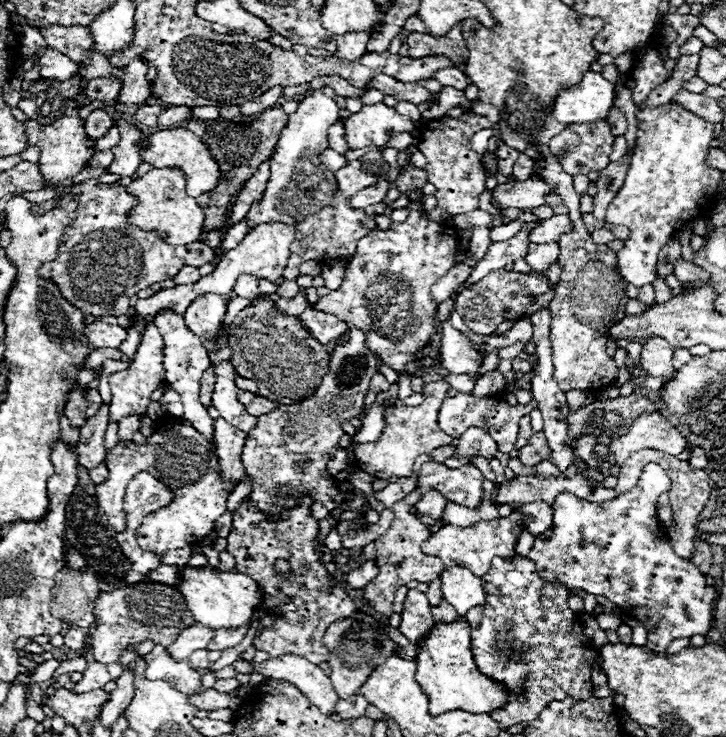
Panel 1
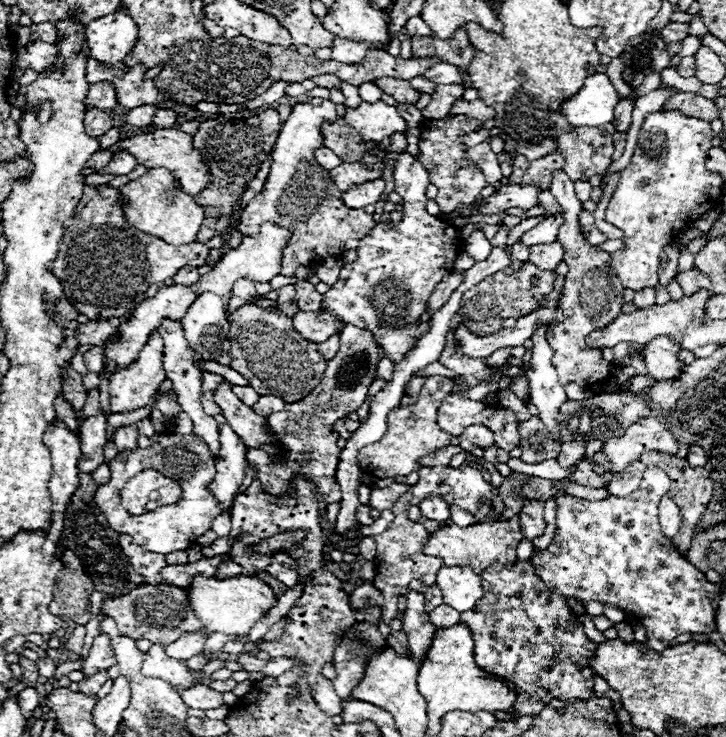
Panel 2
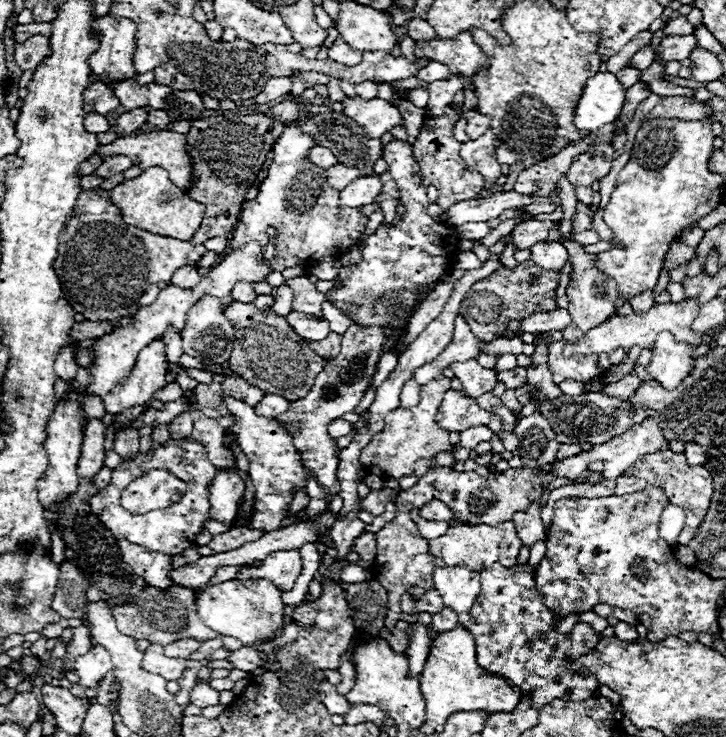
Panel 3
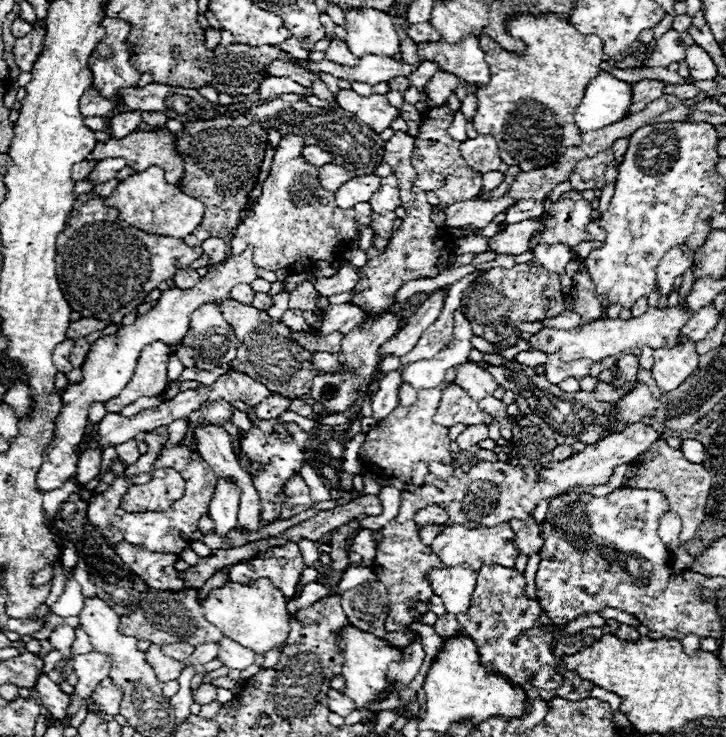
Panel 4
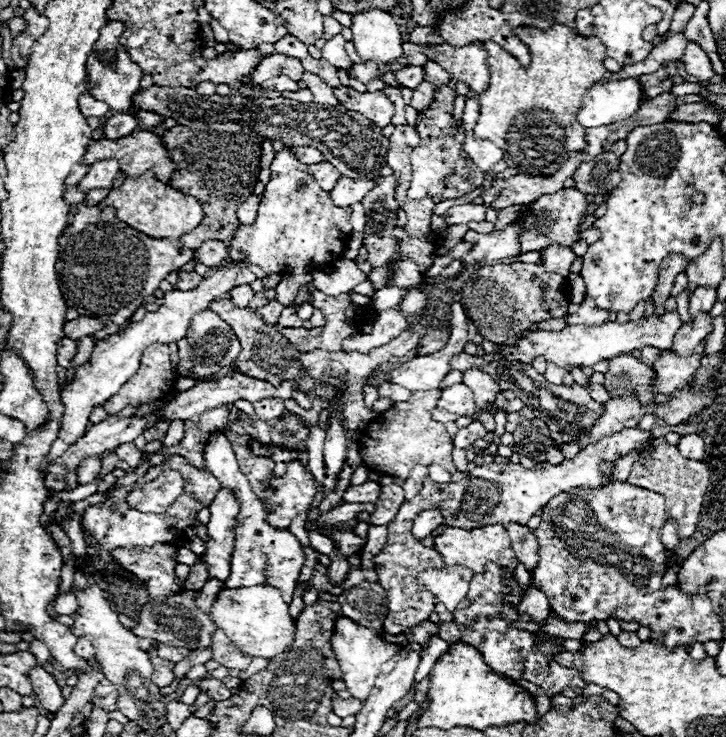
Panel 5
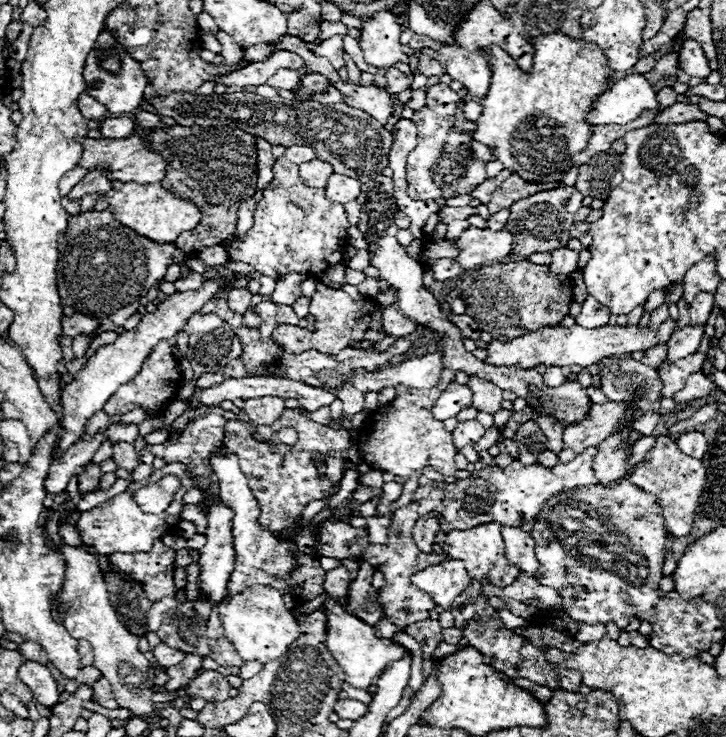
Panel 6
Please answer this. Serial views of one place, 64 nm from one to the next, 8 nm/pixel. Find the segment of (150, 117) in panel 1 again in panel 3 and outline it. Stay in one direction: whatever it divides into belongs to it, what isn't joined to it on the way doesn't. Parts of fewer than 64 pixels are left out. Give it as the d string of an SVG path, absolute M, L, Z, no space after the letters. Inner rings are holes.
M130 110L130 112L122 114L116 120L116 126L120 128L120 136L128 136L128 134L136 132L146 122L146 116L148 116L148 110Z

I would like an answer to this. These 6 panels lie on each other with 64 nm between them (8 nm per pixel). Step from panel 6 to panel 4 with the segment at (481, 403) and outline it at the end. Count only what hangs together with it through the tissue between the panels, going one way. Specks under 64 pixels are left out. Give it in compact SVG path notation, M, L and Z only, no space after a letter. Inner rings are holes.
M476 362L460 364L454 370L456 370L456 384L460 384L464 390L468 390L470 396L476 398L476 402L486 396L492 396L494 390L498 388L492 374L482 370Z

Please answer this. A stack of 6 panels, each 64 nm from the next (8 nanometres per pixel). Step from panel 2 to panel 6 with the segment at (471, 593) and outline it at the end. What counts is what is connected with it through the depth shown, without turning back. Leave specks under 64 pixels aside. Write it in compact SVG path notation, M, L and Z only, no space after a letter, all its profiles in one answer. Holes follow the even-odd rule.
M442 560L440 564L412 574L410 582L428 592L438 606L448 610L452 606L452 600L470 584L470 576L464 568L464 562Z

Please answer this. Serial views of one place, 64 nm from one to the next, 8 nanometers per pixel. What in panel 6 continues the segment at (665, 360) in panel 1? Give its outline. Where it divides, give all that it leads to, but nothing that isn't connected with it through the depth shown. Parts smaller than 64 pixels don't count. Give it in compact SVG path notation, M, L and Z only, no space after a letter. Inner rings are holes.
M704 336L700 346L696 348L698 352L696 354L690 354L688 358L680 358L672 364L664 362L658 366L658 372L660 372L660 380L662 380L662 396L666 398L672 398L676 392L680 392L688 380L688 376L696 374L696 372L702 372L702 366L704 366L704 360L708 356L708 348L710 348L710 338Z

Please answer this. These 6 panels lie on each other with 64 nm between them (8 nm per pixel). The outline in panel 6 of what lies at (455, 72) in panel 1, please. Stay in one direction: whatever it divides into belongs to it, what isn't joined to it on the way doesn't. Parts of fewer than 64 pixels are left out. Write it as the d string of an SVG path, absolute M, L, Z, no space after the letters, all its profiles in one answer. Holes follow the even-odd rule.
M388 68L388 72L386 72L386 90L390 94L398 94L404 88L410 88L410 84L412 84L412 76L410 78L404 78L404 74L400 70Z

